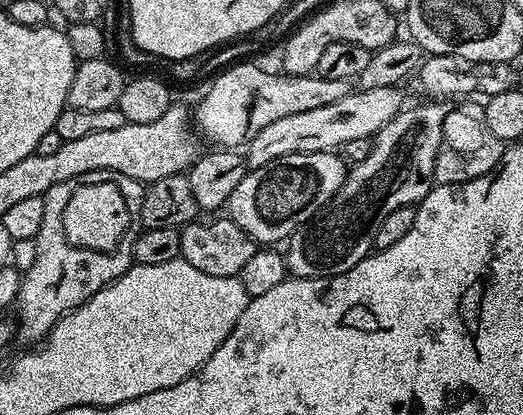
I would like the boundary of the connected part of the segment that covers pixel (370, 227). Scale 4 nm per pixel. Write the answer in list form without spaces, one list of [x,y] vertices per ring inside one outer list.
[[[426,100],[430,102],[424,102],[421,106],[412,106],[404,108],[399,114],[394,116],[388,124],[386,124],[380,131],[372,138],[372,147],[370,148],[370,156],[366,156],[366,160],[355,163],[347,171],[342,188],[337,194],[330,199],[330,201],[319,210],[319,212],[310,219],[305,226],[301,226],[298,231],[298,236],[293,237],[291,241],[287,243],[288,250],[286,249],[286,270],[291,277],[294,278],[329,278],[335,274],[341,274],[346,272],[350,268],[354,268],[354,264],[358,264],[362,259],[367,258],[370,251],[375,247],[376,237],[378,236],[378,228],[382,228],[382,220],[386,220],[386,216],[390,216],[390,212],[395,212],[397,208],[403,206],[416,206],[422,201],[425,196],[429,194],[434,185],[434,164],[436,163],[436,157],[438,156],[438,148],[442,144],[442,124],[446,120],[446,116],[449,112],[449,107],[443,101],[440,100]]]

